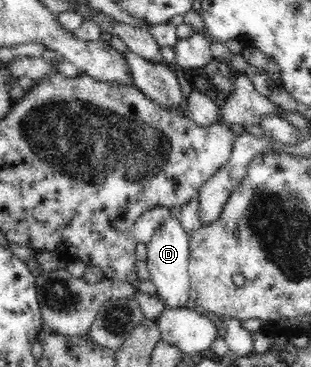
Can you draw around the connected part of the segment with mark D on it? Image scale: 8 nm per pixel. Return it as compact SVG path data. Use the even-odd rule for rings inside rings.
M178 207L170 208L172 216L166 218L154 230L151 240L147 243L147 267L150 273L150 280L157 288L157 293L154 294L163 303L165 308L181 308L191 305L190 302L190 276L188 273L188 266L190 261L189 256L189 239L191 236L184 230L180 218L181 209Z

